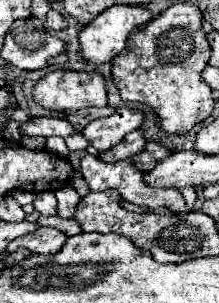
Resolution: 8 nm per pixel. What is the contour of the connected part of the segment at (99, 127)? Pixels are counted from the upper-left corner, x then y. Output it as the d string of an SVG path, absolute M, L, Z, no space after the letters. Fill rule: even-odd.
M121 106L121 108L117 108L117 112L113 116L93 120L83 130L83 136L93 148L105 152L105 150L117 146L125 138L127 132L141 128L143 118L145 118L145 114L141 110Z

